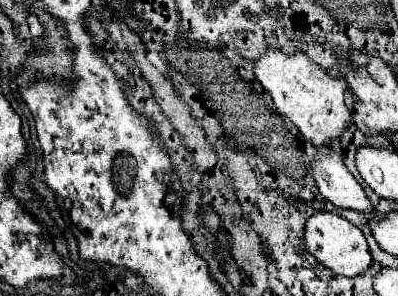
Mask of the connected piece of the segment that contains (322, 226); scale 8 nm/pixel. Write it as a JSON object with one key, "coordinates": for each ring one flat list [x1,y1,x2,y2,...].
{"coordinates":[[317,212,309,218,307,226,305,226,305,244,307,250,329,270,333,270,335,274,341,276,359,276,363,274,369,266,371,266,371,254,369,254,369,246,365,236,361,234,361,230,357,226,353,226,349,220,337,216,337,214,329,214,329,212]]}

